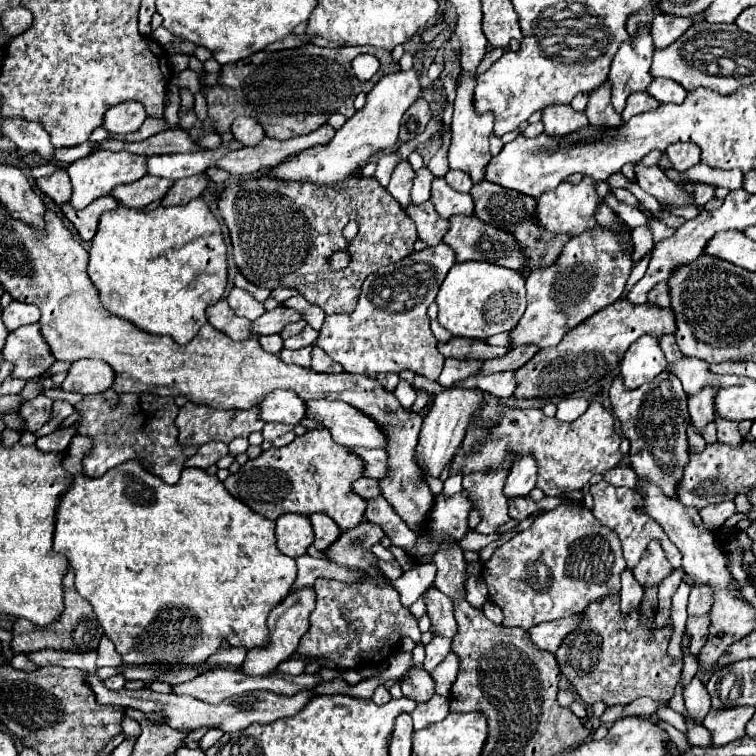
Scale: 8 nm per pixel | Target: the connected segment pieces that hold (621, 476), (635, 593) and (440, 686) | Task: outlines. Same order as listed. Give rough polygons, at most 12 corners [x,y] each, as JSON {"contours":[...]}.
{"contours":[[[629,465],[603,473],[615,487],[635,487],[637,473]],[[633,569],[621,577],[621,611],[627,615],[643,599]],[[449,653],[431,673],[437,695],[449,695],[459,659]]]}

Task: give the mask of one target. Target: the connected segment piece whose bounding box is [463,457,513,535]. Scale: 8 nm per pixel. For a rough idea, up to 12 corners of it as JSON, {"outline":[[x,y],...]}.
{"outline":[[513,459],[483,473],[467,473],[471,493],[483,519],[481,535],[495,533],[511,517],[503,485]]}

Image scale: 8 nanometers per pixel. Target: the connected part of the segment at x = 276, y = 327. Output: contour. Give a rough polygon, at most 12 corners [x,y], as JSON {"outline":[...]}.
{"outline":[[279,305],[251,323],[251,333],[273,335],[291,321],[295,309]]}

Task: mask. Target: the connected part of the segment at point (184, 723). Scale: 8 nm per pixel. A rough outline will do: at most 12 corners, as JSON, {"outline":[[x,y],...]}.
{"outline":[[87,671],[101,705],[163,713],[175,729],[225,733],[299,713],[311,697],[251,691],[209,705],[193,697],[111,691]]}

